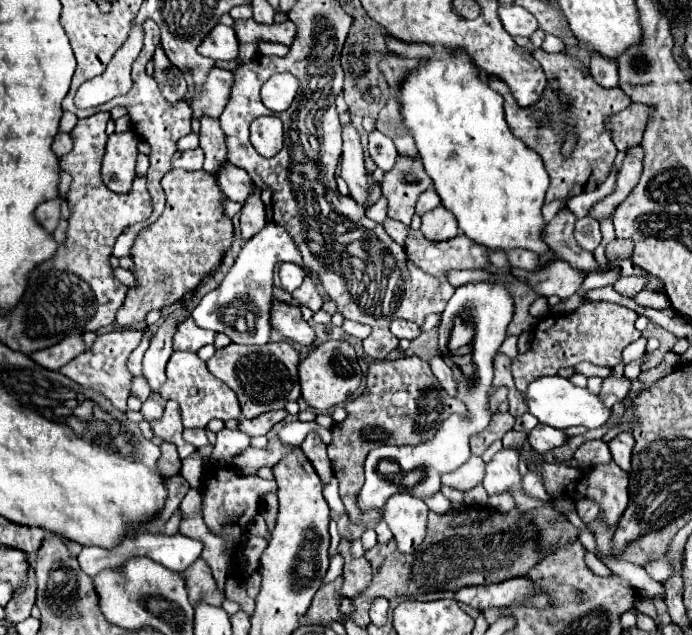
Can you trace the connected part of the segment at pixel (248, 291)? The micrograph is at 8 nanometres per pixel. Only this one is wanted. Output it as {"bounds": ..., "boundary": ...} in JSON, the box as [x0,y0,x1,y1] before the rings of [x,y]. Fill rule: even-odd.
{"bounds":[190,222,309,344],"boundary":[[[268,222],[256,236],[252,236],[242,246],[234,266],[230,268],[222,284],[214,292],[208,292],[190,312],[190,316],[200,328],[224,332],[236,344],[266,344],[270,340],[270,330],[272,330],[268,322],[270,302],[274,300],[272,272],[278,262],[294,262],[303,268],[307,275],[309,274],[288,232],[274,222]]]}

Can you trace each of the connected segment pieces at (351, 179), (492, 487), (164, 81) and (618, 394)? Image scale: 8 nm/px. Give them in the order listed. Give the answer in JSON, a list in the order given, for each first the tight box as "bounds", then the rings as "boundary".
[{"bounds":[340,124,368,204],"boundary":[[[352,124],[344,126],[344,148],[342,148],[342,162],[340,162],[340,176],[346,180],[350,188],[350,196],[362,204],[368,204],[366,200],[366,168],[362,158],[362,144],[356,128]]]},{"bounds":[484,446,544,512],"boundary":[[[516,446],[512,448],[502,448],[488,464],[486,464],[486,476],[484,476],[484,488],[488,494],[496,494],[496,492],[504,492],[504,490],[512,490],[516,506],[520,512],[528,510],[528,508],[536,508],[540,504],[544,504],[542,500],[530,498],[522,494],[522,484],[520,484],[520,472],[518,472],[518,460],[520,460],[520,452]]]},{"bounds":[152,46,188,102],"boundary":[[[158,46],[154,52],[154,58],[152,58],[154,60],[154,80],[158,82],[162,94],[168,102],[178,102],[184,98],[188,84],[186,84],[182,72],[168,60],[168,56],[164,56],[162,50],[164,48]]]},{"bounds":[598,378,630,408],"boundary":[[[606,378],[598,396],[600,396],[600,400],[604,400],[606,408],[612,408],[618,400],[626,398],[628,390],[630,390],[630,380],[626,380],[626,378]]]}]

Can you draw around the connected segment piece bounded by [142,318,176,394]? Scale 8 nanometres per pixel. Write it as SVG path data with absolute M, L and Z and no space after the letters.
M168 318L160 328L158 332L154 334L152 342L150 342L150 348L146 350L144 354L144 362L142 362L142 374L144 378L148 380L152 392L158 394L160 386L164 384L166 380L166 362L170 360L172 356L172 336L176 332L176 320L174 318Z

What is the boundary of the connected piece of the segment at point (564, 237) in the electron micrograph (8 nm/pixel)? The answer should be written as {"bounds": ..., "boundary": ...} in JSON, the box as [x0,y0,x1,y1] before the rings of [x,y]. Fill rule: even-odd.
{"bounds":[544,208,604,274],"boundary":[[[564,208],[560,210],[544,228],[544,242],[550,246],[552,252],[556,252],[556,258],[572,264],[574,268],[580,268],[580,272],[584,274],[592,274],[592,272],[604,272],[594,254],[592,252],[584,252],[574,236],[572,236],[572,228],[574,228],[574,214]]]}

